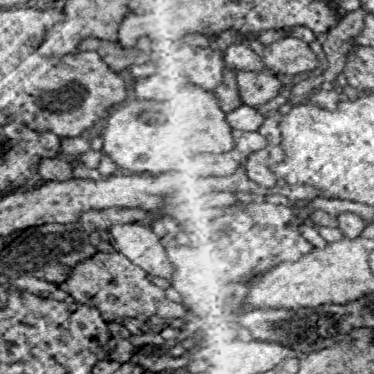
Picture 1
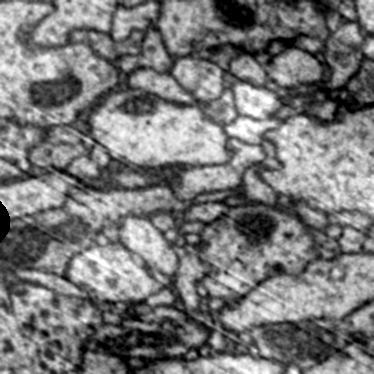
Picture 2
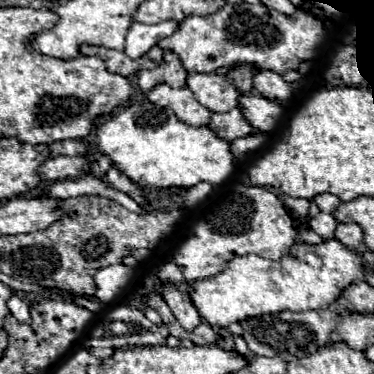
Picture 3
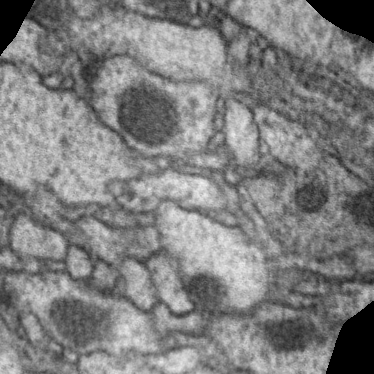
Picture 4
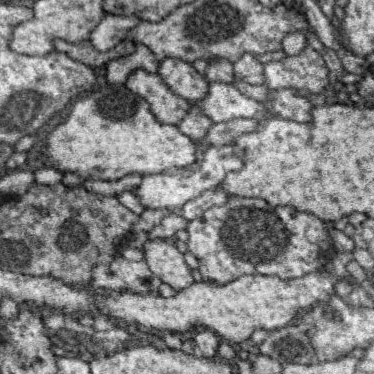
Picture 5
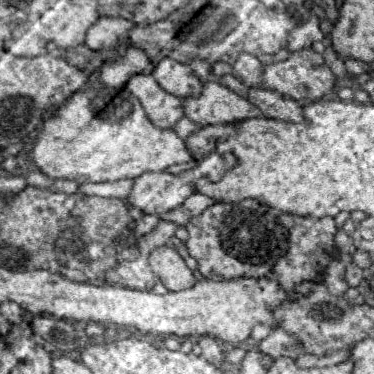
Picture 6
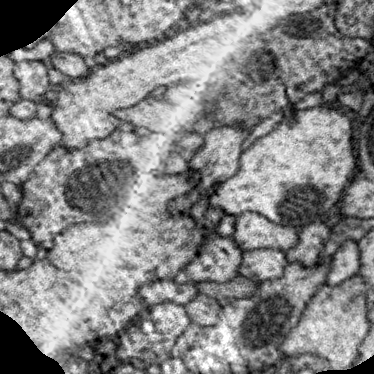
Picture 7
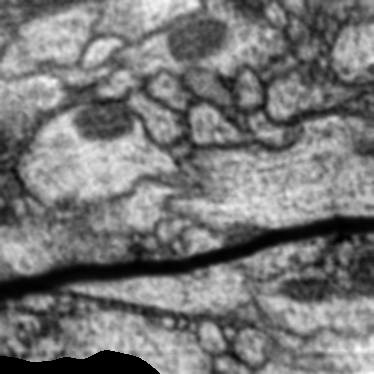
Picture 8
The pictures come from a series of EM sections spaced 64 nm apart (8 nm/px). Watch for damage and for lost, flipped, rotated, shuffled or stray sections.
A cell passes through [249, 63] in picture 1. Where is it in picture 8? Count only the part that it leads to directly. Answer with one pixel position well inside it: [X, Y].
[247, 92]

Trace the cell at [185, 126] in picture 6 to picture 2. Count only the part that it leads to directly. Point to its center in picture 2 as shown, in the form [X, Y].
[223, 110]

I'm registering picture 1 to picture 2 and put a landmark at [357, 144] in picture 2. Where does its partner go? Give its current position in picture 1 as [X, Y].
[355, 133]

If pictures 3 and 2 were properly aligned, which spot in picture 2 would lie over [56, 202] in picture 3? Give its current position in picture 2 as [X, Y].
[35, 188]

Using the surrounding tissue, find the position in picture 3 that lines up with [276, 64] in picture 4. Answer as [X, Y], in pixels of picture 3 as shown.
[150, 327]

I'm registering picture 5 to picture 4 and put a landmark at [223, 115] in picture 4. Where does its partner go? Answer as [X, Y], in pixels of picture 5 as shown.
[188, 268]

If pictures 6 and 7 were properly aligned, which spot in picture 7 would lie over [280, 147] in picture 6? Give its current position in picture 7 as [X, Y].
[131, 262]

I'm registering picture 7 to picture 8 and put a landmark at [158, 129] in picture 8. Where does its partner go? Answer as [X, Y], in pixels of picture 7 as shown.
[253, 223]

